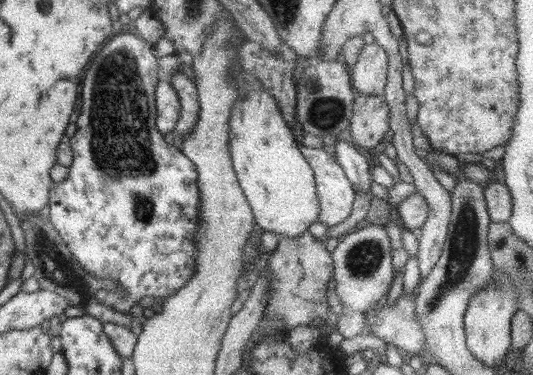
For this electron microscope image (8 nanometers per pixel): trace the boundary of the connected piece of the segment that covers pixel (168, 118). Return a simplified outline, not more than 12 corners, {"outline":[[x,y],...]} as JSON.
{"outline":[[168,81],[155,89],[160,133],[175,129],[180,100]]}

